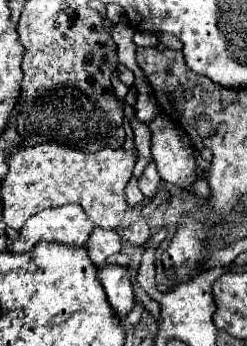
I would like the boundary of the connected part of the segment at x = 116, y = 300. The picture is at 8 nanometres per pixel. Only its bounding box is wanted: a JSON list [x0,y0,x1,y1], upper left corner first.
[97,264,135,316]

